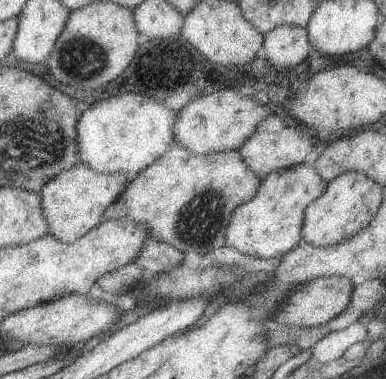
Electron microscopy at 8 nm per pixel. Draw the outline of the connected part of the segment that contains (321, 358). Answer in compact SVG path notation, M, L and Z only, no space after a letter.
M365 320L352 323L347 329L328 332L313 345L308 362L315 359L317 363L329 363L341 356L348 345L362 342L367 337Z

